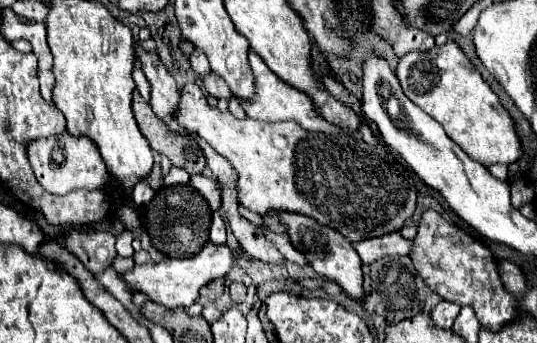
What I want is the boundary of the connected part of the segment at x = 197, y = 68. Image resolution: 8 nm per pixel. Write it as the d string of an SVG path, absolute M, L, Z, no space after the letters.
M196 49L196 51L192 53L192 57L190 57L190 65L192 65L194 73L198 75L198 79L204 79L204 77L208 77L208 75L212 73L206 55L204 55L200 49Z

